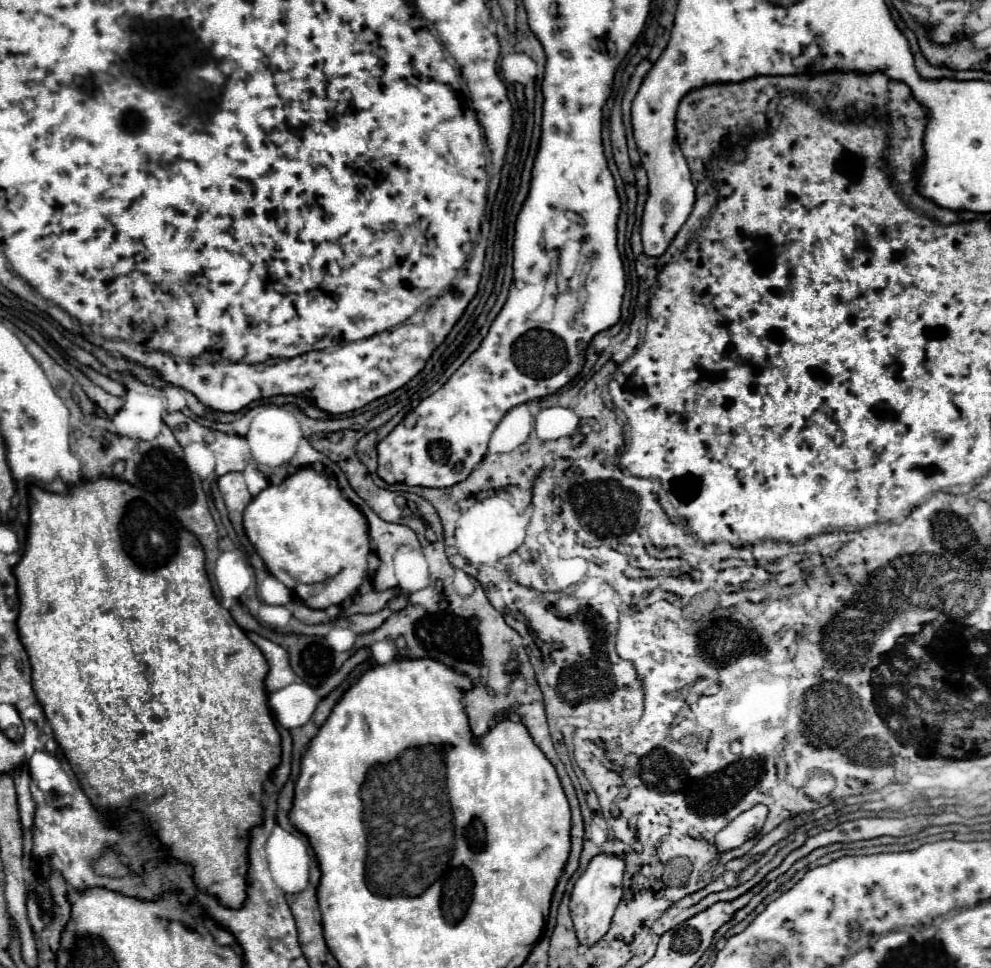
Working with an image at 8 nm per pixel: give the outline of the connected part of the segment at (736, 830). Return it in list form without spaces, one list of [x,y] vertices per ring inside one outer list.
[[[754,805],[752,809],[740,813],[716,835],[718,853],[732,851],[736,847],[742,847],[748,839],[754,839],[766,821],[766,815],[768,815],[768,809],[764,805]]]

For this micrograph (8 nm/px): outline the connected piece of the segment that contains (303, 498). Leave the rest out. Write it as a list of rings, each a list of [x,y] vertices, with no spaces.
[[[304,467],[298,473],[284,479],[280,485],[270,485],[244,511],[244,531],[258,555],[264,559],[268,571],[284,583],[296,599],[312,609],[326,609],[330,605],[342,605],[352,593],[356,593],[368,579],[368,551],[370,535],[366,517],[350,501],[342,499],[342,493],[334,477],[322,475],[312,467]]]

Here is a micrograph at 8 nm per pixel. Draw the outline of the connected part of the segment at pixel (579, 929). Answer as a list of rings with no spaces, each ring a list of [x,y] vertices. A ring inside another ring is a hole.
[[[596,855],[586,873],[576,881],[574,891],[572,891],[572,899],[570,899],[570,915],[574,921],[574,929],[576,929],[576,937],[580,941],[580,945],[594,945],[598,943],[598,939],[602,939],[602,935],[606,935],[606,931],[610,929],[614,911],[618,907],[618,903],[622,901],[622,877],[624,877],[624,861],[612,855]]]

